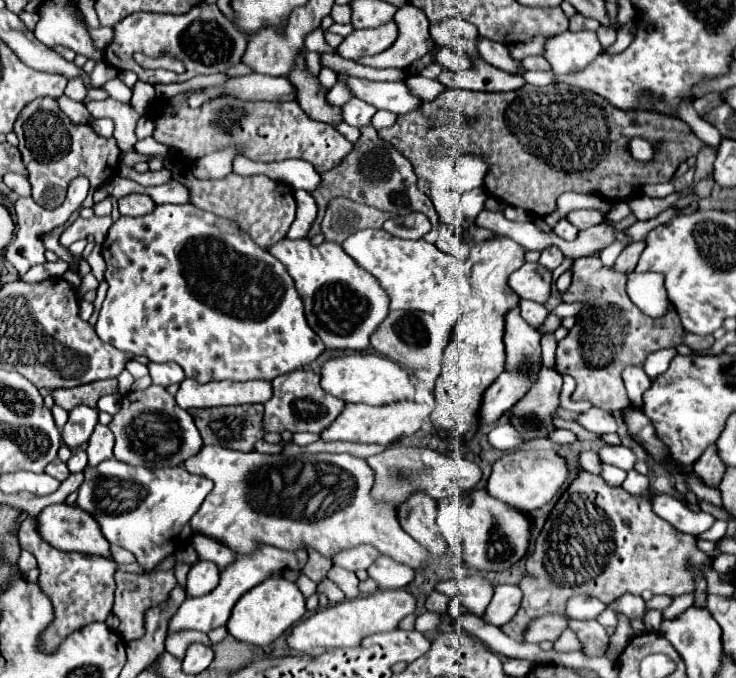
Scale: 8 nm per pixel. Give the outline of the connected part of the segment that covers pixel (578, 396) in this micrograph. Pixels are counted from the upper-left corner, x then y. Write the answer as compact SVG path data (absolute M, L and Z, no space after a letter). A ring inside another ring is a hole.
M583 257L573 261L573 281L563 293L565 303L583 303L583 309L575 315L575 325L565 339L557 343L555 369L575 377L577 387L571 395L573 401L589 401L603 411L629 407L629 397L621 379L621 373L629 365L643 365L647 355L663 349L687 345L697 353L709 351L713 335L701 337L685 333L675 311L669 311L663 319L649 319L631 303L625 291L625 273L607 269L601 259Z

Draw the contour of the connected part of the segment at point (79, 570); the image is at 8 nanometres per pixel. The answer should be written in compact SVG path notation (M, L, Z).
M27 517L21 523L19 545L21 545L21 549L27 549L29 553L35 555L37 567L39 567L39 573L41 573L39 575L39 587L51 597L53 607L57 609L57 621L53 621L53 625L45 631L45 649L53 649L53 645L57 645L57 641L65 633L71 633L73 629L79 629L81 625L87 625L89 621L105 621L107 619L107 615L111 613L111 607L113 607L113 591L115 591L113 573L117 571L115 563L111 559L97 557L97 555L85 555L85 553L65 553L65 551L53 549L51 545L45 545L45 541L41 541L41 537L37 537L33 517Z

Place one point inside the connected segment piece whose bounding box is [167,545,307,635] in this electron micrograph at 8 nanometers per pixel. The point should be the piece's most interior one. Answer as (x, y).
(206, 613)

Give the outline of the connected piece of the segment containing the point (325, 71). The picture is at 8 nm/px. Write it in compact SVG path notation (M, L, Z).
M322 67L319 73L319 81L325 91L330 91L337 80L337 73L327 67Z

